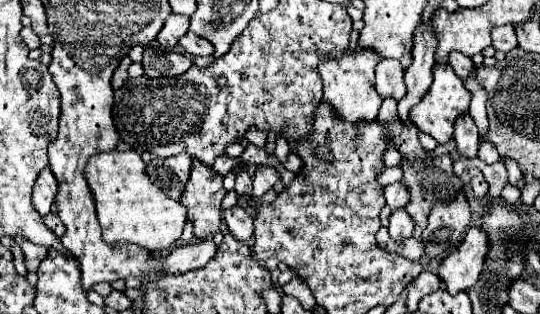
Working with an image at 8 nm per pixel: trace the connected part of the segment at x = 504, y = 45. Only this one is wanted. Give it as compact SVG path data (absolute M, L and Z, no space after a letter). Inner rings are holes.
M503 24L491 32L493 46L501 52L509 52L517 48L517 36L515 36L515 26L513 24Z

